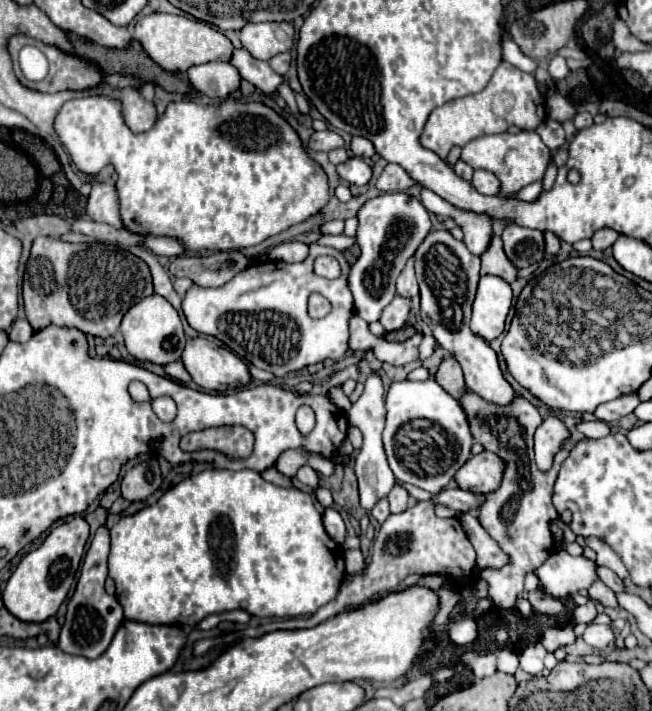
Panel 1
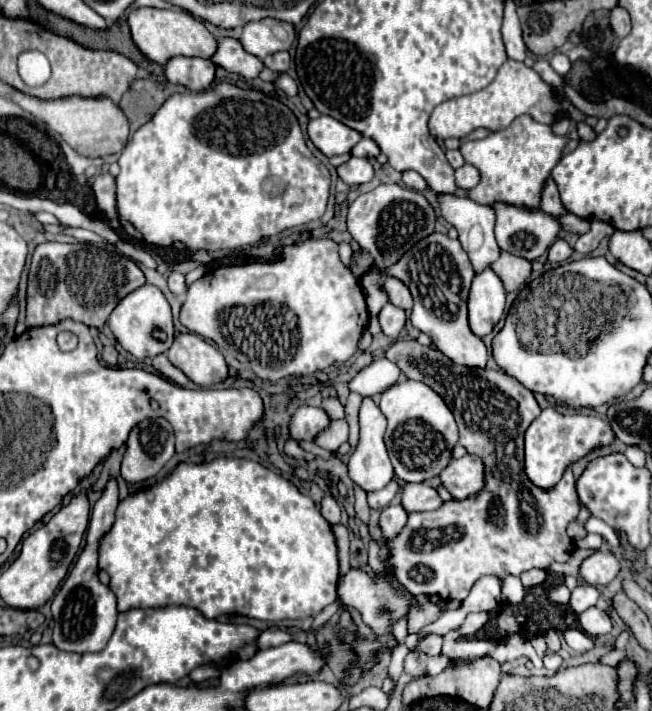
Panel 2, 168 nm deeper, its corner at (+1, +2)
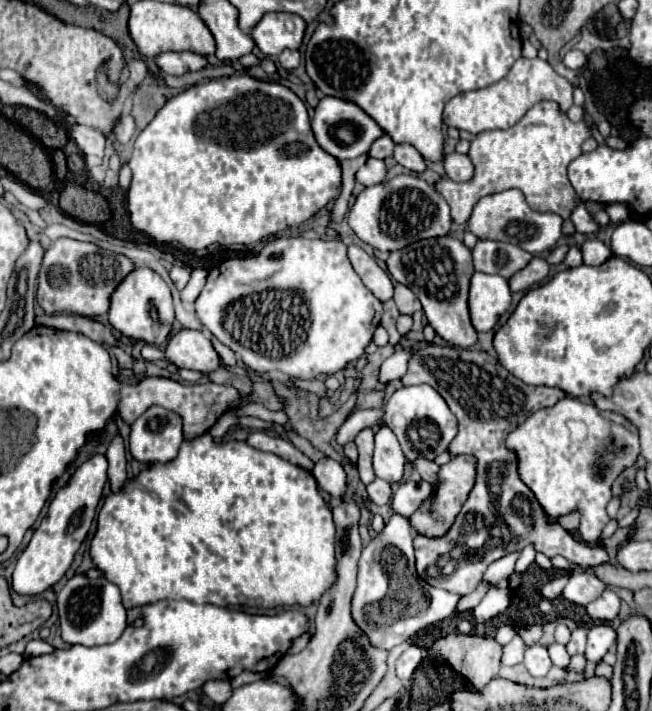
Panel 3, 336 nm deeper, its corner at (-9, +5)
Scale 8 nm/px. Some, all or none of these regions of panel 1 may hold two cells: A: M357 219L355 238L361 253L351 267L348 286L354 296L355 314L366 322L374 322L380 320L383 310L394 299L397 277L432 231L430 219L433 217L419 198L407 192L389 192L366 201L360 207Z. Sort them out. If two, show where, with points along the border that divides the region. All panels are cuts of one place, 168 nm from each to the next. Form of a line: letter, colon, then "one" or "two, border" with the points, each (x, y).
A: one

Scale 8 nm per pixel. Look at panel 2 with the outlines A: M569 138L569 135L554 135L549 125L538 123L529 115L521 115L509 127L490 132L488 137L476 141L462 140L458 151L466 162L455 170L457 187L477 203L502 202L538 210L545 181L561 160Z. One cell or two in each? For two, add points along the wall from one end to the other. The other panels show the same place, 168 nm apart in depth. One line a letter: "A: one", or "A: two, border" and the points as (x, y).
A: two, border (466, 162), (472, 164), (478, 170), (480, 179), (465, 193)

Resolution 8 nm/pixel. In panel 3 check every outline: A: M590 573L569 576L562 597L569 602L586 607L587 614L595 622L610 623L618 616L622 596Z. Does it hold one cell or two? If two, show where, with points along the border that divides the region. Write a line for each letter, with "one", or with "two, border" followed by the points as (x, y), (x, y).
A: two, border (607, 587), (596, 597), (585, 606)

